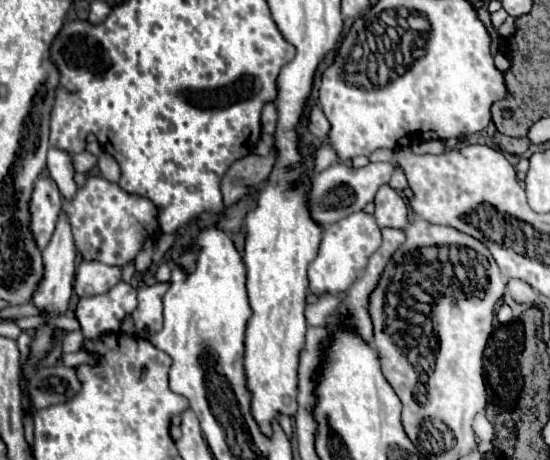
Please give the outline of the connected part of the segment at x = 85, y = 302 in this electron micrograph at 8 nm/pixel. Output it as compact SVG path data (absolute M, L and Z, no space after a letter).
M121 281L103 295L81 297L75 309L85 337L99 337L119 329L125 315L135 311L139 287Z

